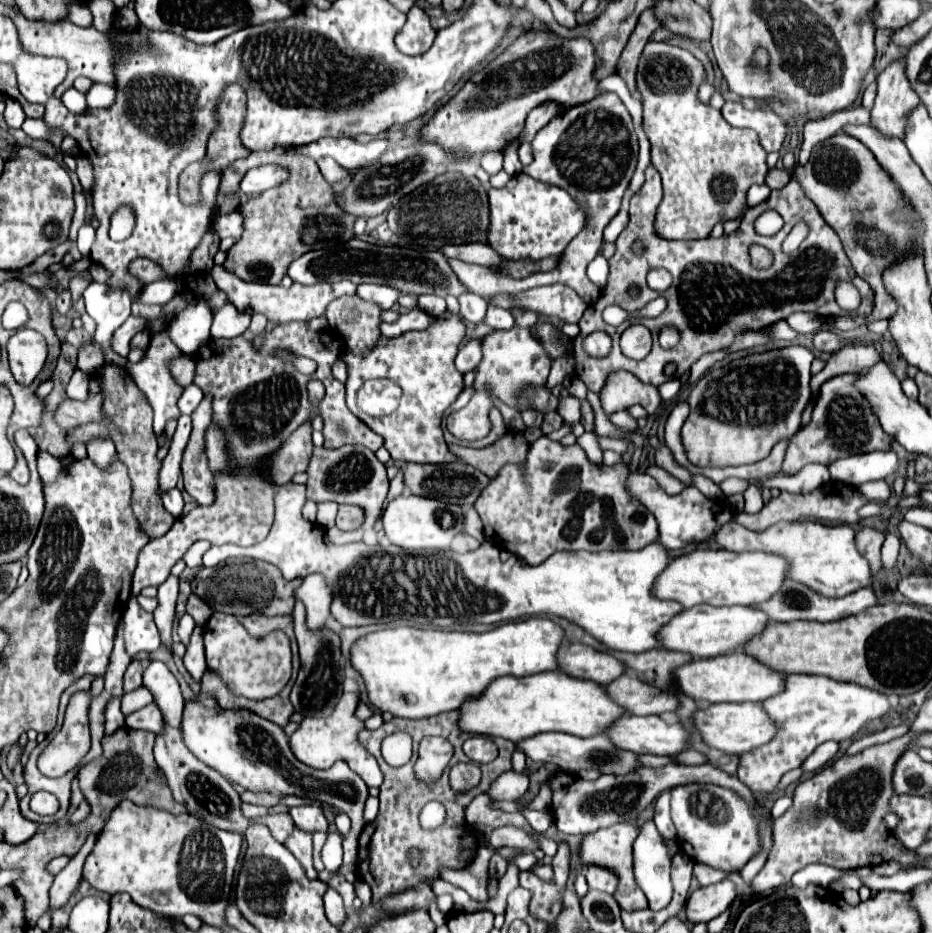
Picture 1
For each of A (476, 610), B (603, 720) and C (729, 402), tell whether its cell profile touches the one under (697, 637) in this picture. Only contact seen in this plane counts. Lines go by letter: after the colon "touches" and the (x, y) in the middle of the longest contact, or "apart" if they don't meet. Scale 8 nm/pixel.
A: touches (665, 624)
B: apart
C: apart

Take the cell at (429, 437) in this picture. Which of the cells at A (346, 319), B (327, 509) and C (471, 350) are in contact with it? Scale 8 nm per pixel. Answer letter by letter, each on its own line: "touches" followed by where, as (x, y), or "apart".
A: touches (362, 353)
B: apart
C: touches (454, 362)

